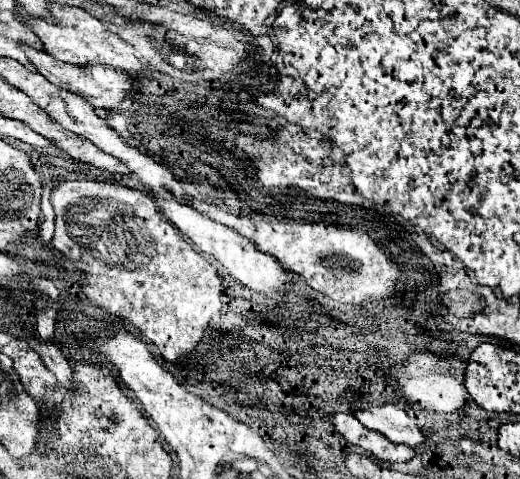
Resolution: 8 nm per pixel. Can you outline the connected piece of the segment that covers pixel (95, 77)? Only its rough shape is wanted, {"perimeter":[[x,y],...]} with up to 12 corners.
{"perimeter":[[20,44],[28,60],[62,90],[96,110],[134,98],[128,76],[106,66],[70,66]]}

